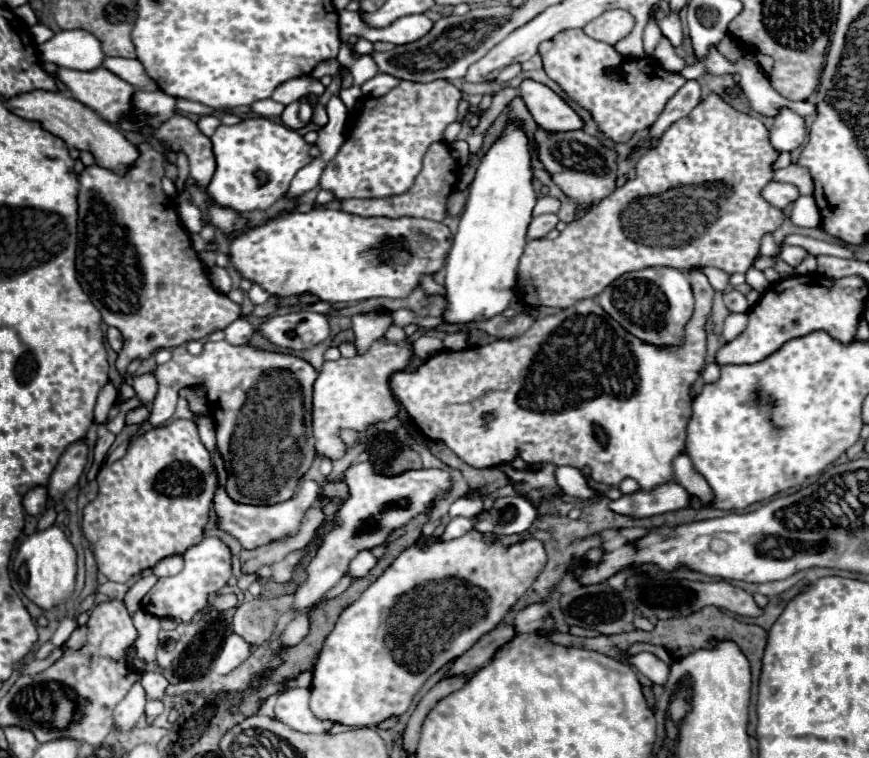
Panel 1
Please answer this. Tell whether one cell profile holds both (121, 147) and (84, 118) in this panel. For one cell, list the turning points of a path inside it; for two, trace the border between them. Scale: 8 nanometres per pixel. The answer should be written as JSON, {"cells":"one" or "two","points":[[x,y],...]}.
{"cells":"one","points":[[103,131]]}

